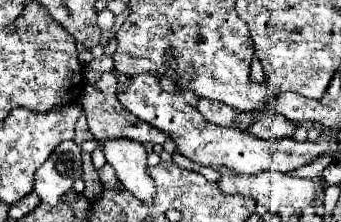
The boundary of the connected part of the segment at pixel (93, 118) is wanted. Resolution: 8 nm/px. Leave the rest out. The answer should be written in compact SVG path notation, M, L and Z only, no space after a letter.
M104 72L102 78L96 84L90 84L90 86L84 88L80 102L84 106L84 112L86 112L86 118L88 118L88 130L92 132L94 140L98 144L104 144L108 140L128 138L128 140L136 140L136 142L142 142L142 144L146 144L146 142L164 144L168 140L166 134L162 134L160 130L154 130L154 126L146 126L146 122L142 122L140 118L134 118L134 114L124 110L124 106L116 98L116 86L118 86L116 76L110 74L110 72Z

